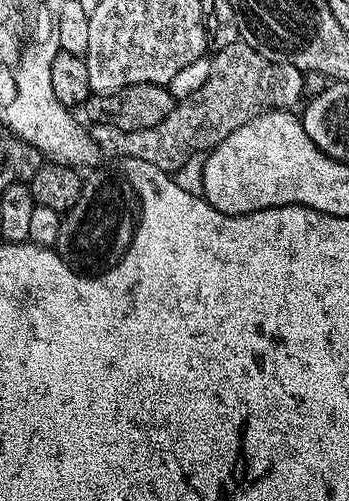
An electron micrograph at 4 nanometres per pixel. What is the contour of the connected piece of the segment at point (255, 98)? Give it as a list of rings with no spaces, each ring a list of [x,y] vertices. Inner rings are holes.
[[[242,42],[225,46],[214,53],[205,84],[195,94],[178,101],[165,122],[157,122],[157,126],[149,126],[149,130],[132,132],[96,124],[90,129],[91,137],[100,153],[107,155],[108,152],[116,158],[141,158],[174,174],[193,155],[216,148],[233,130],[245,126],[254,116],[294,109],[294,104],[304,99],[303,80],[304,73],[297,66],[265,58],[257,54],[253,46]]]

